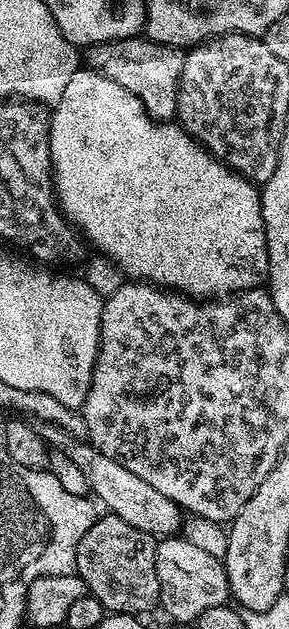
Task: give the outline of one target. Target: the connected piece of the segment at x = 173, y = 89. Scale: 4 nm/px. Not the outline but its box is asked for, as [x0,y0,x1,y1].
[85,36,185,120]

